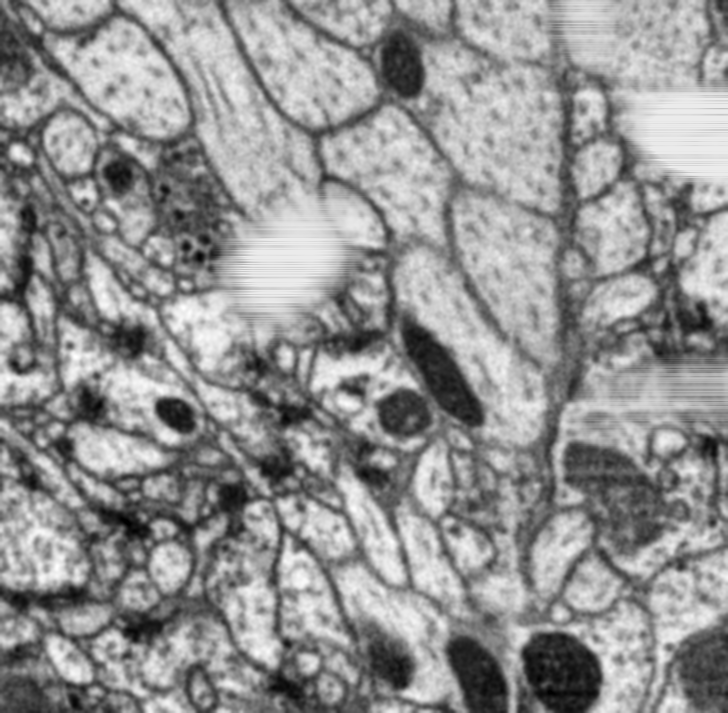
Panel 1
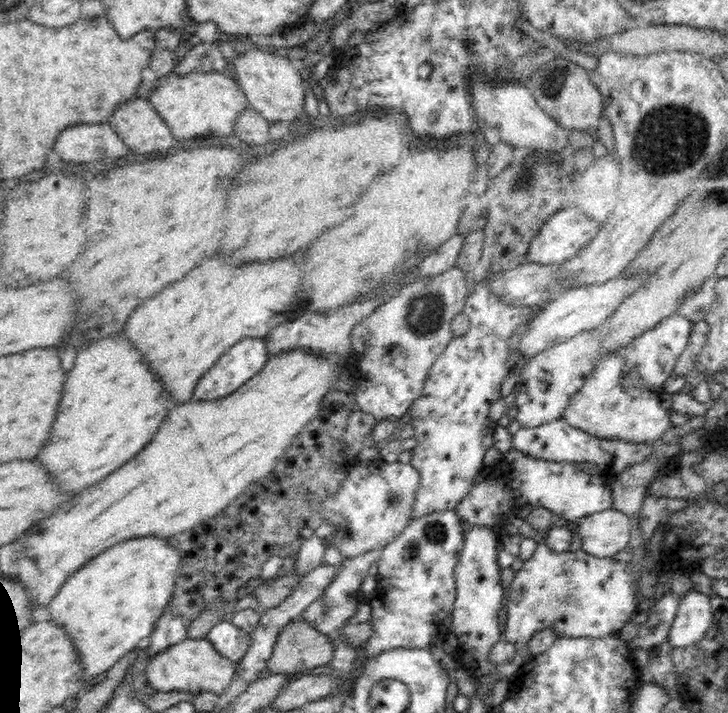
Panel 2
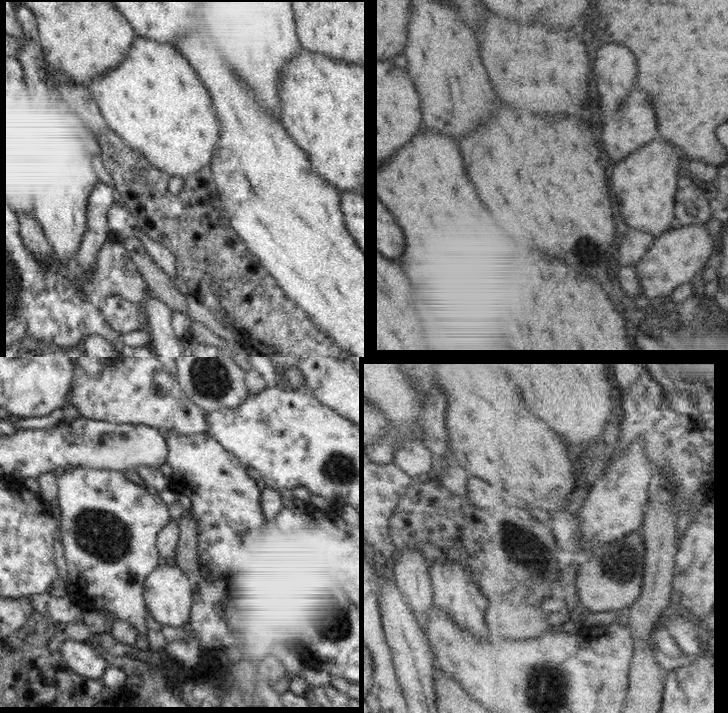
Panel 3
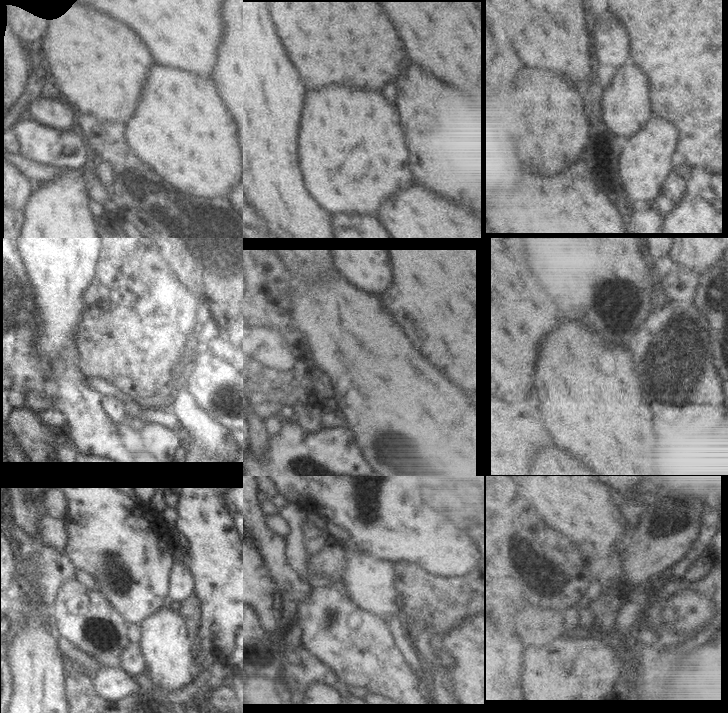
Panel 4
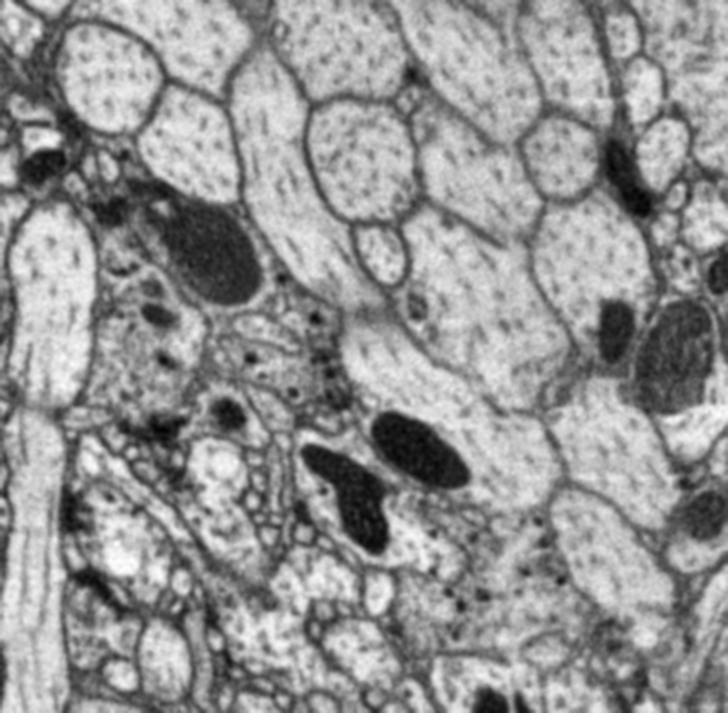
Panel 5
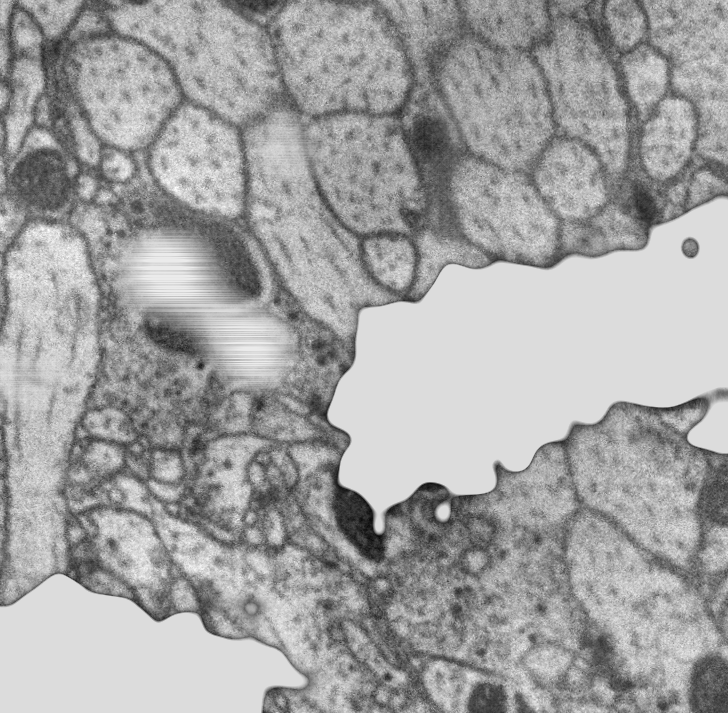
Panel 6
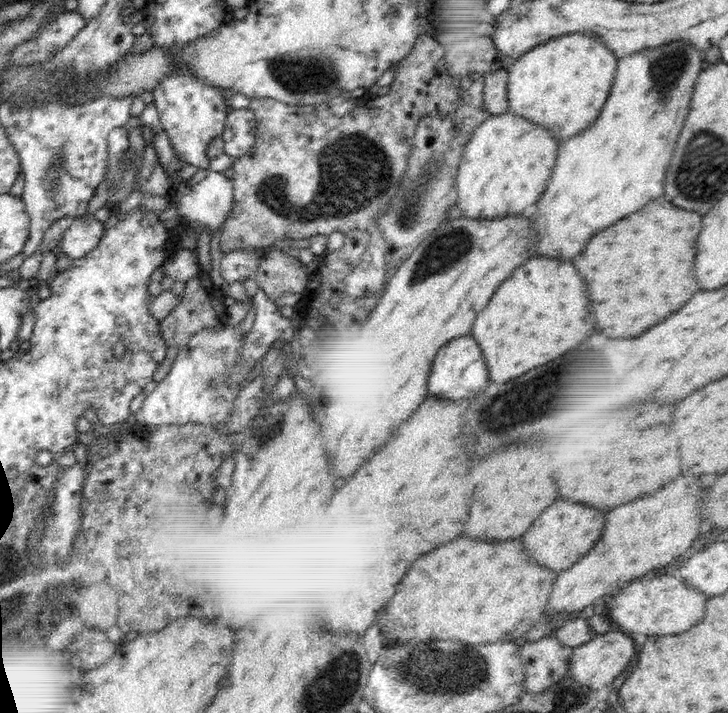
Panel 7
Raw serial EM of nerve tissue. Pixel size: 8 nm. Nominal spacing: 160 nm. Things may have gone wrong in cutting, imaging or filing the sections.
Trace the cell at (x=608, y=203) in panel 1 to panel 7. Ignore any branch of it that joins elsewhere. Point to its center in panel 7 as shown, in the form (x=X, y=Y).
(x=662, y=606)

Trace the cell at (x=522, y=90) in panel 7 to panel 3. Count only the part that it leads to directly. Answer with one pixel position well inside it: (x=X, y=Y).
(x=80, y=32)

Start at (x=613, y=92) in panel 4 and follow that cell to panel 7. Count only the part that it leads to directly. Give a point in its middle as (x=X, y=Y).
(x=712, y=572)

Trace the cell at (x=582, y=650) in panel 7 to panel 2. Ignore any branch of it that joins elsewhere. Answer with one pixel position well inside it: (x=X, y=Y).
(x=274, y=85)

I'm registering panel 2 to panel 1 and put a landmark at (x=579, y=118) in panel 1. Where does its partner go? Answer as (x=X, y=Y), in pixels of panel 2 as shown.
(x=111, y=158)

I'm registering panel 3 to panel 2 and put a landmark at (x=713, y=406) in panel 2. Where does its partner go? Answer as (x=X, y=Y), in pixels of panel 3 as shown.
(x=286, y=694)

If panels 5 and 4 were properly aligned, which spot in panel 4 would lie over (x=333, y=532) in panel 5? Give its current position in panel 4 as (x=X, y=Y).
(x=331, y=523)

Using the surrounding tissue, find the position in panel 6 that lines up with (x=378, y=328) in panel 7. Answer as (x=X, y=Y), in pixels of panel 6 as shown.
(x=339, y=336)

